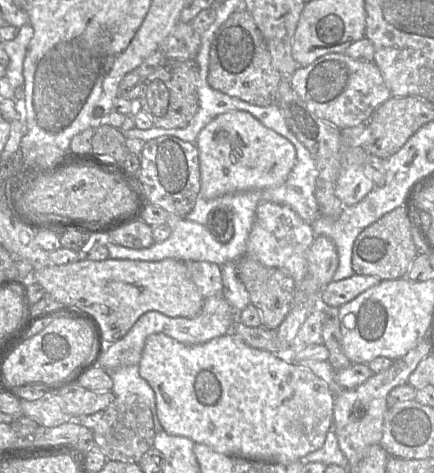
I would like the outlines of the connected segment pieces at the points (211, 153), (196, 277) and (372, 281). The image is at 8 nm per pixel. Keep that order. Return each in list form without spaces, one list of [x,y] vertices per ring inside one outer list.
[[[244,110],[229,111],[216,116],[199,132],[195,145],[199,152],[200,196],[206,199],[251,189],[278,187],[287,180],[296,163],[296,148],[293,143]]]
[[[185,261],[191,279],[205,297],[223,295],[220,265],[207,261]]]
[[[359,274],[340,281],[331,281],[322,289],[320,301],[328,306],[339,308],[380,282],[379,277]]]

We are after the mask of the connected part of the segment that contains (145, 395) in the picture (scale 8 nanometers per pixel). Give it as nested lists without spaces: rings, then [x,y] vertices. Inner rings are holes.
[[[138,365],[105,370],[113,382],[112,393],[117,396],[138,395],[150,409],[156,433],[162,431],[157,417],[155,393],[148,382],[140,376]]]

